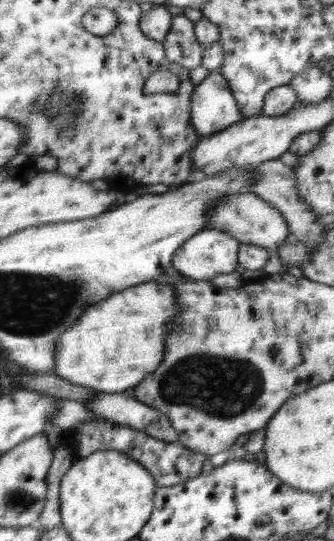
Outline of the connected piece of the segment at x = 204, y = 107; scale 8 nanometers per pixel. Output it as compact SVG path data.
M211 72L194 86L190 98L191 125L200 136L209 136L245 120L220 72Z

